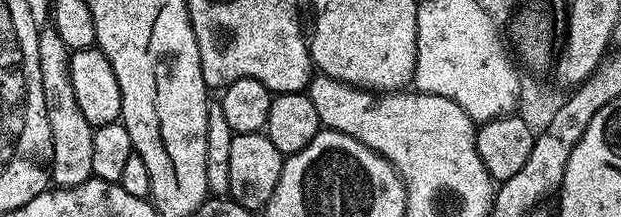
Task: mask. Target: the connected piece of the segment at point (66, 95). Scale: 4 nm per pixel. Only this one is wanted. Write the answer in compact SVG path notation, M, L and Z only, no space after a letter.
M45 21L37 28L39 37L39 69L43 77L43 101L47 105L47 121L51 125L51 145L53 146L53 164L49 166L51 183L54 188L74 187L83 185L93 178L91 169L91 141L93 140L94 127L83 117L79 110L79 103L75 101L75 91L69 77L70 50L59 37L59 33L53 28L52 22Z

